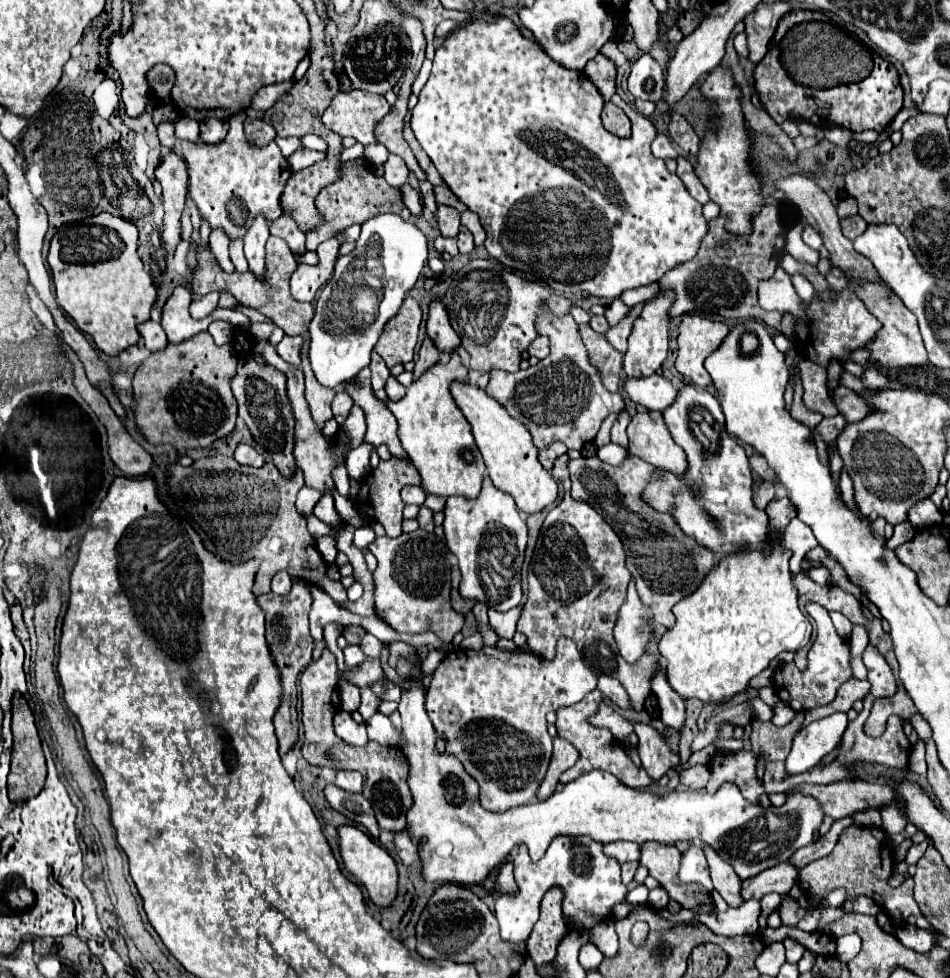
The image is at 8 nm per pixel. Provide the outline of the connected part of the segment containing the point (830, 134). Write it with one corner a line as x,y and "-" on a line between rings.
831,127
831,129
825,129
825,139
839,147
847,147
849,139
851,139
851,131
843,129
843,127

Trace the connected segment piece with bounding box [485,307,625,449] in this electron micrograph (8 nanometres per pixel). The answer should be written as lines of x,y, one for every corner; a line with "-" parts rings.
549,307
541,309
535,319
537,333
551,339
551,355
525,371
491,371
487,393
495,397
507,413
523,423
533,437
535,447
547,449
551,443
561,441
569,449
581,449
593,441
603,419
625,407
619,393
611,393
601,385
601,377
587,361
585,347
571,315
557,317

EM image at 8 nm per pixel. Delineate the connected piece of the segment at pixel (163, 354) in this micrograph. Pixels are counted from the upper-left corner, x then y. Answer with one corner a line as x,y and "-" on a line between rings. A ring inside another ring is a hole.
203,331
191,337
191,341
183,341
179,345
167,343
165,349
153,351
135,371
133,377
133,401
135,401
135,423
139,433
151,445
173,445
181,451
195,447
209,447
213,441
229,435
235,427
237,419
237,401
231,393
229,381
237,367
237,355
233,345
215,345
213,337

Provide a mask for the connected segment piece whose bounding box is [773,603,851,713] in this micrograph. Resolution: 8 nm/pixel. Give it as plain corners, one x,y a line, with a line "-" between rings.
807,603
805,609
815,619
815,627
817,627
817,637
815,637
815,641
807,653
807,659
809,659
807,669
799,671
799,669
795,669
793,663
787,663
787,665
781,665
779,669
775,669
775,677
773,677
773,681
775,681
773,687
775,687
775,693
779,695
779,699
783,703
787,703
791,709
801,711
801,713
831,703
837,695
837,689
845,681
851,679
849,645
845,639
841,639
837,635
827,609
823,609
817,603

